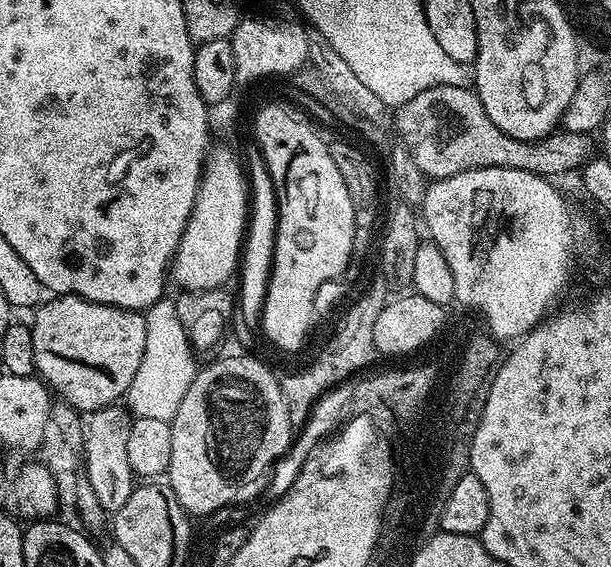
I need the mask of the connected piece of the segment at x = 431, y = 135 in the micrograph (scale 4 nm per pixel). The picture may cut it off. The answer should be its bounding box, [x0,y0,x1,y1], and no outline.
[394,85,594,181]

